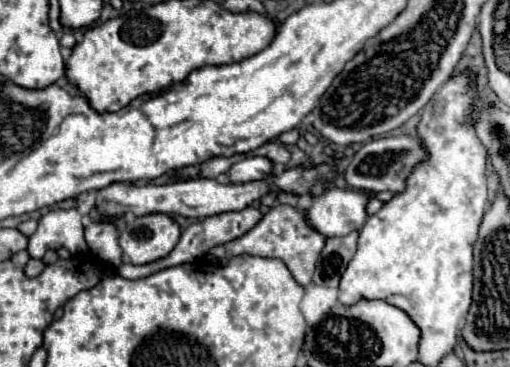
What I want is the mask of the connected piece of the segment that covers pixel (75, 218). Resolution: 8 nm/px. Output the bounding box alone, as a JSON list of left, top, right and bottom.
[28,208,86,258]

